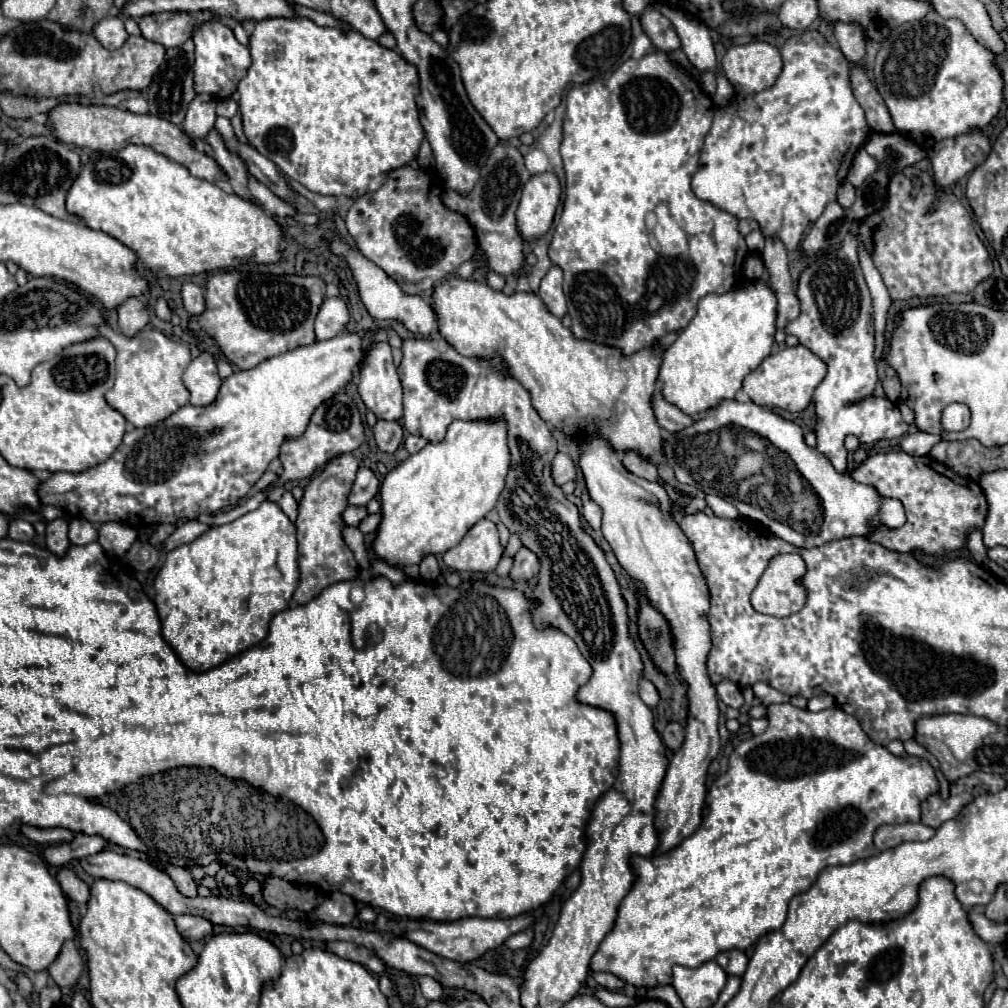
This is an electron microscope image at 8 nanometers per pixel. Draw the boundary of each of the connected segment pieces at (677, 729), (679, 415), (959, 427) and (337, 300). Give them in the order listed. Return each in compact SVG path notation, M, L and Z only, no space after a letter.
M669 723L667 729L663 731L663 741L675 753L685 741L685 729L679 723Z
M655 391L651 407L653 407L653 413L655 413L655 419L657 419L659 427L663 427L669 433L679 433L683 427L687 427L687 425L693 423L693 419L689 415L685 415L683 411L679 411L675 405L667 403L663 399L661 391Z
M951 403L941 417L945 431L963 431L969 427L969 407L963 403Z
M327 297L321 303L317 319L315 319L317 341L333 339L345 329L347 323L349 323L349 311L347 311L345 301L341 297Z

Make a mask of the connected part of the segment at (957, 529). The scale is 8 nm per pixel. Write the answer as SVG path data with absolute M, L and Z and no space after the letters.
M903 451L875 453L865 459L857 469L851 471L855 481L875 485L883 497L895 497L903 503L907 513L907 523L891 531L879 527L869 535L869 541L881 543L883 547L899 553L909 553L913 549L923 549L931 555L943 555L947 551L963 549L967 535L973 529L981 529L987 517L987 501L977 481L959 477L943 463L931 459L929 455L913 457Z

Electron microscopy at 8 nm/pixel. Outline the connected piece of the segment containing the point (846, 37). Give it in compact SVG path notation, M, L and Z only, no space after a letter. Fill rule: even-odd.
M835 21L835 37L839 43L839 49L843 51L843 55L853 61L859 63L865 57L865 33L863 27L859 23L843 23L843 21Z

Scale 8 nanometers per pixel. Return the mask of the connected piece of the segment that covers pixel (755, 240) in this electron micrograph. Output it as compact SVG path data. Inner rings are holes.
M751 231L747 237L745 237L745 241L747 241L747 247L751 249L751 251L761 251L763 249L763 243L765 243L765 237L761 235L761 231Z

